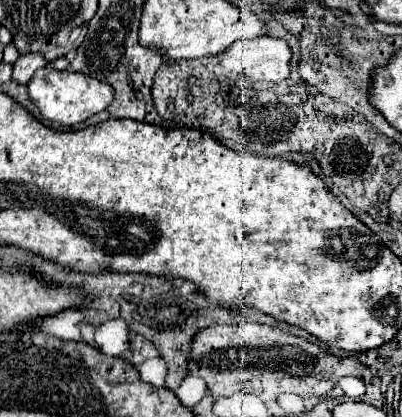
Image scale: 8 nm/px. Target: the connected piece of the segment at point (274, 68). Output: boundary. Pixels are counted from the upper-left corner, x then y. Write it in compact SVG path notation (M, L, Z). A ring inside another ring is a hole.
M260 36L254 40L238 40L220 54L226 70L246 74L254 80L280 82L290 76L292 50L286 40Z

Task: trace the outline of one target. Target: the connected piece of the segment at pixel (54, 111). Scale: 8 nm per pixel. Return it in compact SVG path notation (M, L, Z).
M36 70L34 78L28 84L28 92L32 102L42 112L42 118L48 122L56 122L60 126L74 126L90 116L106 110L114 98L114 90L108 82L94 80L90 76L78 74L78 72L66 72L66 70Z

